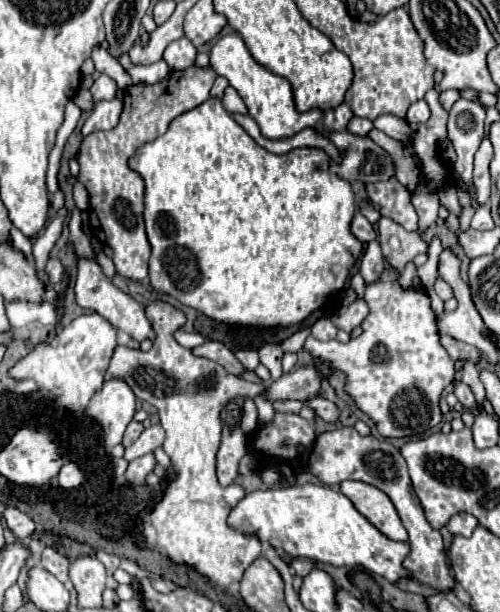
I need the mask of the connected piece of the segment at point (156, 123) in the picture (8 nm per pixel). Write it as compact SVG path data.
M192 65L184 71L170 73L166 79L154 85L132 85L124 91L124 111L120 123L110 131L96 131L88 135L80 145L78 181L90 193L90 229L102 243L114 249L112 259L116 271L128 279L142 281L148 275L150 257L150 243L146 239L142 221L144 181L128 167L128 159L140 145L166 133L174 117L204 103L210 97L214 79L216 73L212 67L200 69Z

